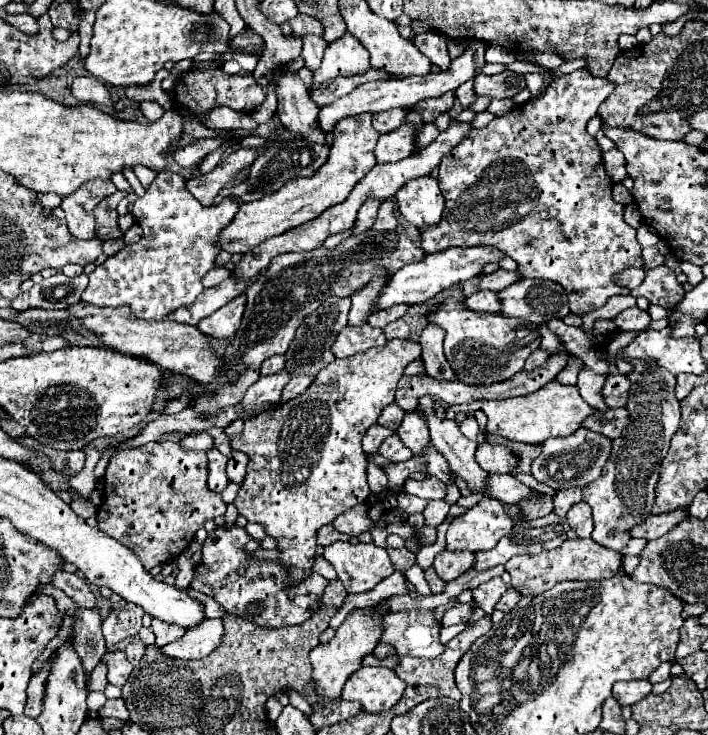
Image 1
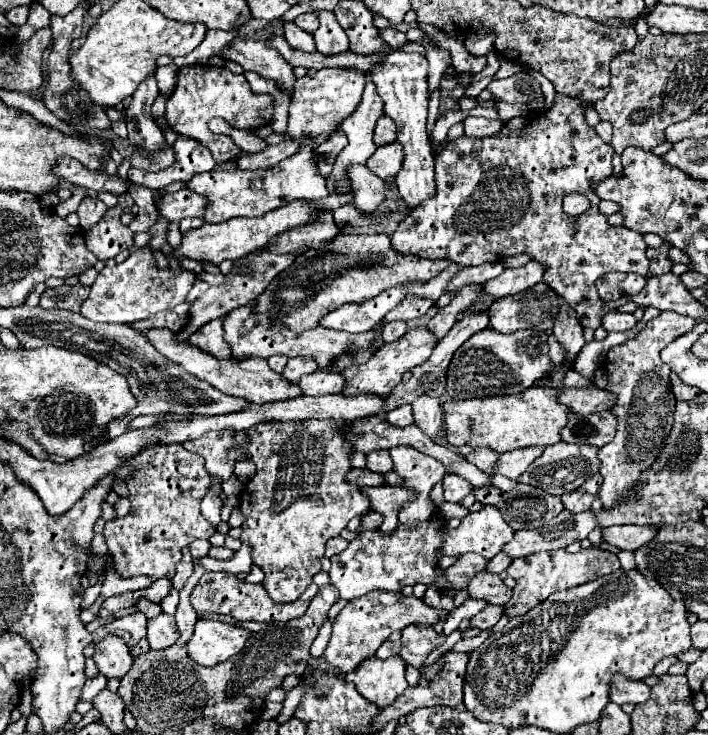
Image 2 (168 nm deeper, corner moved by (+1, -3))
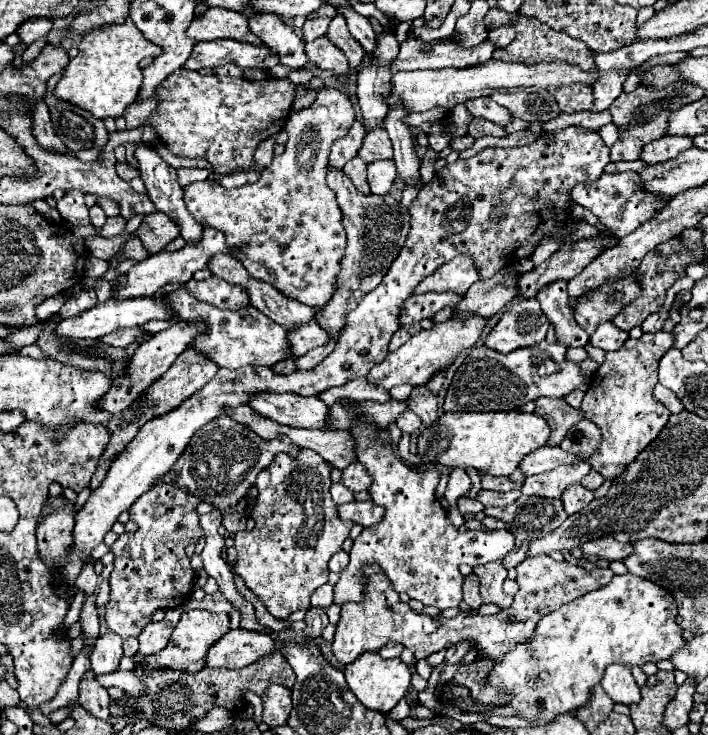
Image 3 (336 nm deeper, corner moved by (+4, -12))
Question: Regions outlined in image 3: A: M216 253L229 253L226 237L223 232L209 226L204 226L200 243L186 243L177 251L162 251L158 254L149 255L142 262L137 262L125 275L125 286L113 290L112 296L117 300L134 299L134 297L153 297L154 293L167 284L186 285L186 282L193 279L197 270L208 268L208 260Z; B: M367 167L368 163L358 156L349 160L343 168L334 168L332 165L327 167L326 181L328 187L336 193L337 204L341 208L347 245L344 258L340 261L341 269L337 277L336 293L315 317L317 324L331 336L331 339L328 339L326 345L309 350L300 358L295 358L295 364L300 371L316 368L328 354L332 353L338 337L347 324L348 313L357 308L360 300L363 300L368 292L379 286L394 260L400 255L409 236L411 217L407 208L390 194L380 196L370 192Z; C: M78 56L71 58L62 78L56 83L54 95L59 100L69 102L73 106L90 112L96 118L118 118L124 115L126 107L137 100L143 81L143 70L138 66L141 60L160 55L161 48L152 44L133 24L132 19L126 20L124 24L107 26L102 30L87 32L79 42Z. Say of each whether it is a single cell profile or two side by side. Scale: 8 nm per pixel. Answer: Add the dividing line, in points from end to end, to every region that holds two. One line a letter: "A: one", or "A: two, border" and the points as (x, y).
A: one
B: two, border (343, 168), (343, 171), (358, 190), (367, 194), (370, 193)
C: one

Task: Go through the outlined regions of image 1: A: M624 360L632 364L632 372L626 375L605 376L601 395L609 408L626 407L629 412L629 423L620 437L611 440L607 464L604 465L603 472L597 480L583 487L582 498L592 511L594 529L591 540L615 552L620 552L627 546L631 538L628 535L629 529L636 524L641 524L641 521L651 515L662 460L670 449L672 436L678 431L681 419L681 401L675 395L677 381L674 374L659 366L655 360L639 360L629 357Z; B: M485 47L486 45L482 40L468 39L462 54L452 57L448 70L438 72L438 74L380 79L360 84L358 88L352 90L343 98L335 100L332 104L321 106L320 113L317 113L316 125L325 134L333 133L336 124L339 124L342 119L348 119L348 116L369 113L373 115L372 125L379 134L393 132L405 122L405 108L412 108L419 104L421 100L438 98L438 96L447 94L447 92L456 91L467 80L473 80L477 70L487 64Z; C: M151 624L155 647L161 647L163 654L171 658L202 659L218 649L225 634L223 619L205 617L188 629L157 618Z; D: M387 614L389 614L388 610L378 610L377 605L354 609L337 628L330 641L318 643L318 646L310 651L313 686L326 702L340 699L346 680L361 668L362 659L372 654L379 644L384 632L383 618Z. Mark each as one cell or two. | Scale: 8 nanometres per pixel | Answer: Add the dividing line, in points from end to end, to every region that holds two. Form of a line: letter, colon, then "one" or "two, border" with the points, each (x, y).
A: two, border (626, 375), (629, 387), (625, 406)
B: two, border (404, 109), (392, 107), (372, 114)
C: two, border (186, 629), (177, 639), (161, 647)
D: one

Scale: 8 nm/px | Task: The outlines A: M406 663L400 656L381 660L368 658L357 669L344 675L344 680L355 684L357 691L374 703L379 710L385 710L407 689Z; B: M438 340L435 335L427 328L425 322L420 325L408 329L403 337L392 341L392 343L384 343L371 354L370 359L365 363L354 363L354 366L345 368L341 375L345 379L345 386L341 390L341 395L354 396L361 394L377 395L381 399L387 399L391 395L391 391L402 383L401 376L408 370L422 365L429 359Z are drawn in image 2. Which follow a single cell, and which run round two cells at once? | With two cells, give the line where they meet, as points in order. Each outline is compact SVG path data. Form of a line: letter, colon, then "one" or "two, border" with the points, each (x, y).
A: one
B: one

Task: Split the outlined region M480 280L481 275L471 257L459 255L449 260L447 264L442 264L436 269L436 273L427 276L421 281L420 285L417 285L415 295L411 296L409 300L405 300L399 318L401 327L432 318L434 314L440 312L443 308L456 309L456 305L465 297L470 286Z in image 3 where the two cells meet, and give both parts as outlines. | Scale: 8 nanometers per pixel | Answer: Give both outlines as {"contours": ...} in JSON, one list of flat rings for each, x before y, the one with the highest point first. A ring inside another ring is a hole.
{"contours":[[[459,255,442,264,436,273,427,276,417,285,415,294,456,291,465,294,472,284,481,280,477,265,471,257]],[[456,291,447,292,426,292,415,294,405,300,400,314,401,327,409,326,414,322,421,322,424,319,432,318,434,314,443,308,456,309,456,305,461,302,465,294]]]}

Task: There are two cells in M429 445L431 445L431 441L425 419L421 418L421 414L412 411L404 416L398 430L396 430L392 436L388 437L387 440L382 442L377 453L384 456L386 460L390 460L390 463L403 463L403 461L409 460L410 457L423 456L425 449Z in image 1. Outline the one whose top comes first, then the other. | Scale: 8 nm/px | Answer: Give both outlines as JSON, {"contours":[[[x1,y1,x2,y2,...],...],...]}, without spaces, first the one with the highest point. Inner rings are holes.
{"contours":[[[416,411,408,412,404,416,402,424,395,433,403,441,404,446,412,451,413,456,423,456,427,446,431,445,425,419]],[[396,433,382,442,377,453,384,456,386,460,390,460,390,463,403,463,403,461,413,457,412,451,409,451,409,448,404,446,403,441,400,440]]]}

